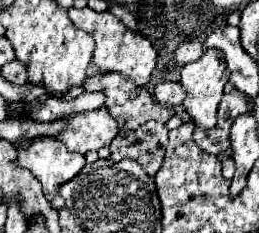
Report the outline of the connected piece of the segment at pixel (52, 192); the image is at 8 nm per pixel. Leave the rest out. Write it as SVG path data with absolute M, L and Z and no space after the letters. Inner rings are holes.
M42 137L30 147L18 151L18 165L30 169L42 183L50 205L54 209L62 209L64 201L60 199L58 189L82 171L86 159L82 153L70 153L62 141L54 137Z

